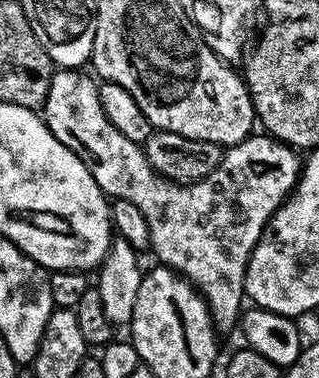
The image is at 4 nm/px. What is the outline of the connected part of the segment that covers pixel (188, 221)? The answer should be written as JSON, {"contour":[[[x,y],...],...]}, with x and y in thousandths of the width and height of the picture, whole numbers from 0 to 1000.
{"contour":[[[197,180],[169,190],[135,280],[141,333],[163,347],[172,368],[185,368],[185,378],[197,378],[197,389],[210,389],[260,429],[273,452],[285,452],[298,484],[310,484],[332,524],[423,537],[423,548],[436,548],[448,579],[461,579],[461,611],[473,611],[473,669],[505,688],[495,693],[514,709],[539,712],[545,722],[567,725],[583,743],[605,751],[605,762],[649,802],[655,828],[668,836],[668,868],[683,884],[705,886],[727,870],[740,873],[762,828],[755,796],[771,794],[768,720],[781,680],[812,643],[843,577],[931,492],[950,434],[934,397],[890,384],[884,373],[859,373],[840,357],[784,357],[696,402],[687,442],[674,442],[661,463],[596,489],[564,489],[489,458],[451,392],[433,376],[398,368],[398,357],[361,347],[361,336],[348,336],[348,315],[335,315],[323,272],[310,272],[307,217],[270,193]]]}

